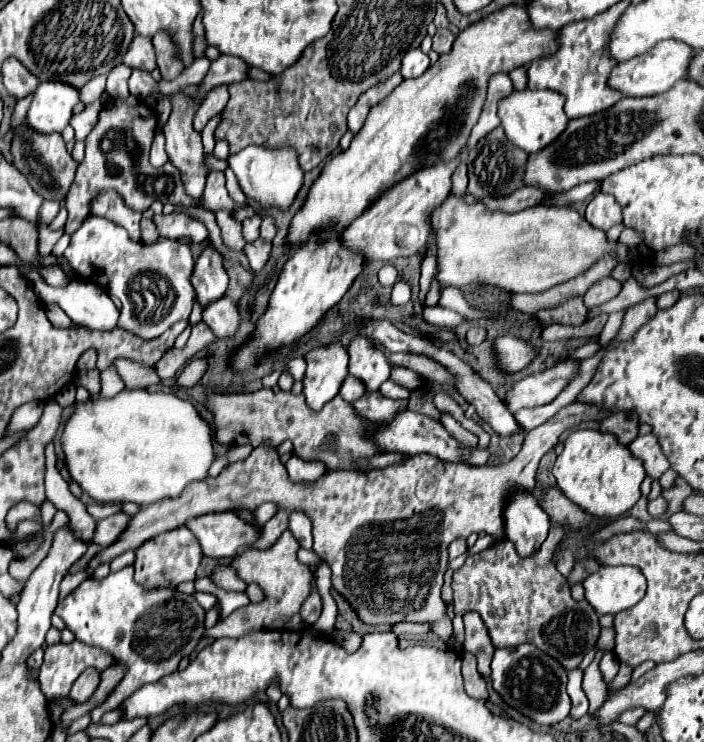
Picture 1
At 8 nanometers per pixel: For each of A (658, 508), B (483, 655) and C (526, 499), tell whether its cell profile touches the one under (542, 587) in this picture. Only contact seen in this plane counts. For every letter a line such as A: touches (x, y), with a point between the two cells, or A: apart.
A: apart
B: touches (484, 625)
C: touches (534, 550)

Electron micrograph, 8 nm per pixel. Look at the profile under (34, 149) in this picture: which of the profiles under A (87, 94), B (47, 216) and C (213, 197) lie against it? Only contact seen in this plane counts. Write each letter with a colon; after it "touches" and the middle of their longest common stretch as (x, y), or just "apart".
A: apart
B: touches (54, 199)
C: touches (71, 183)

